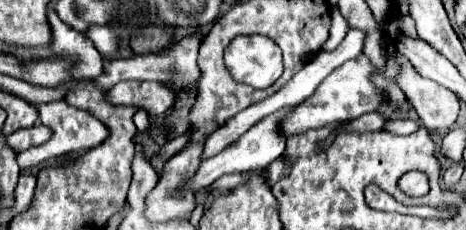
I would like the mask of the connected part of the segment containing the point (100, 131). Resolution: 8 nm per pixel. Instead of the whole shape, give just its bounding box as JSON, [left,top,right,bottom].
[18,101,108,171]

